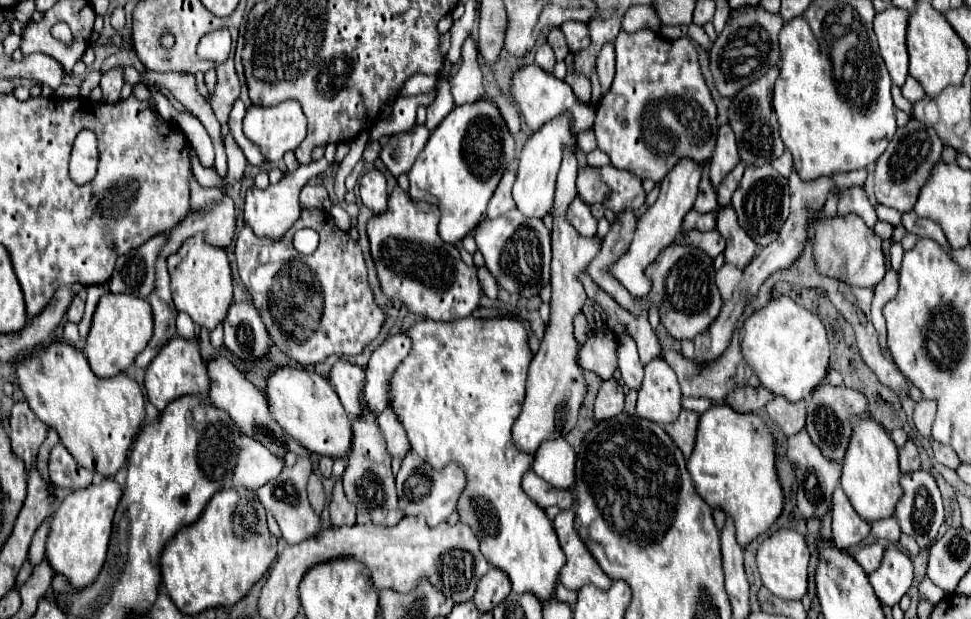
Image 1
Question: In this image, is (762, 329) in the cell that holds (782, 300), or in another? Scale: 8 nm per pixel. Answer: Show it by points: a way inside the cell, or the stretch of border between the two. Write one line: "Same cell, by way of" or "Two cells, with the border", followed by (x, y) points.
Same cell, by way of (776, 315)

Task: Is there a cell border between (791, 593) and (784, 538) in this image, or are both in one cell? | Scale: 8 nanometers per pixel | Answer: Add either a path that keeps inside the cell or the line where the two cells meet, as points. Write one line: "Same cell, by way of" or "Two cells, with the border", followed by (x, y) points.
Same cell, by way of (781, 565)

